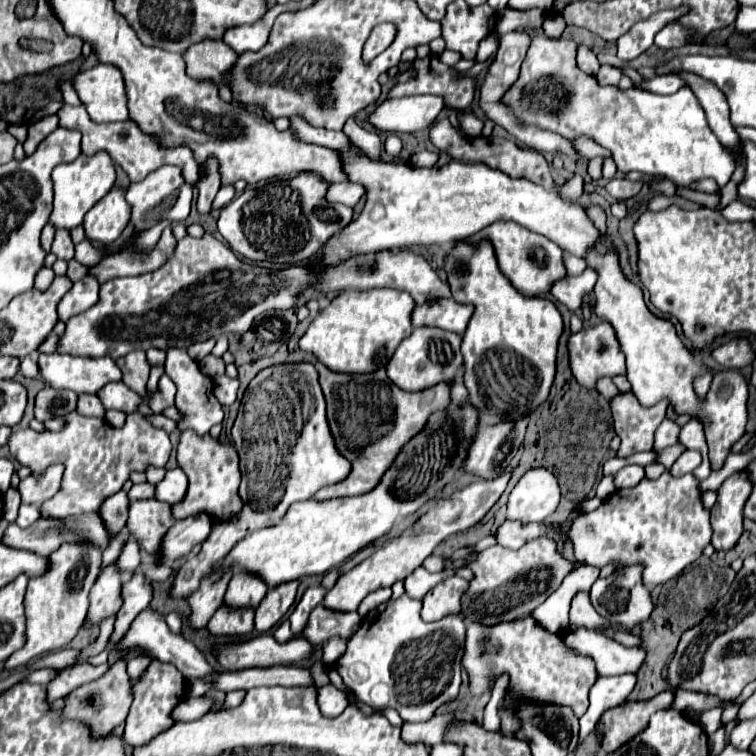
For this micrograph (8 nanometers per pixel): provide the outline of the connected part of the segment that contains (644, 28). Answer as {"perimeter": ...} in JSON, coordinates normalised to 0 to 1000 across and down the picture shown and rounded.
{"perimeter":[[[899,8],[899,11],[889,11],[889,13],[873,13],[868,19],[862,19],[854,26],[841,29],[828,45],[823,45],[823,50],[815,53],[817,58],[817,77],[823,82],[839,79],[841,74],[847,74],[852,66],[857,66],[865,58],[865,48],[886,29],[899,26],[905,19],[910,19],[910,8]]]}

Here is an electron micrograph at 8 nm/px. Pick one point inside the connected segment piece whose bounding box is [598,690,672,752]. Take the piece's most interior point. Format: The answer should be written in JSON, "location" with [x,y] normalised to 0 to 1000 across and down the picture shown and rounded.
{"location":[819,958]}

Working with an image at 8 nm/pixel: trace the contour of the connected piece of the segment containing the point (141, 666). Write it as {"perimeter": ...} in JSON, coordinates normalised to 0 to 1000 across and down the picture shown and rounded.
{"perimeter":[[[177,868],[177,870],[172,870],[169,873],[169,892],[172,892],[172,897],[177,899],[177,902],[183,902],[185,899],[185,894],[193,889],[193,884],[198,881],[198,870],[196,868]]]}

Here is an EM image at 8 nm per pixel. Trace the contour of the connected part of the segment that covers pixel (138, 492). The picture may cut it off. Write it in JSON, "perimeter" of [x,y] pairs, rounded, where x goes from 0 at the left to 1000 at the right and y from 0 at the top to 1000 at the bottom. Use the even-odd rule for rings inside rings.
{"perimeter":[[[190,638],[190,640],[177,640],[175,648],[169,651],[172,661],[198,661],[204,659],[204,643]]]}

